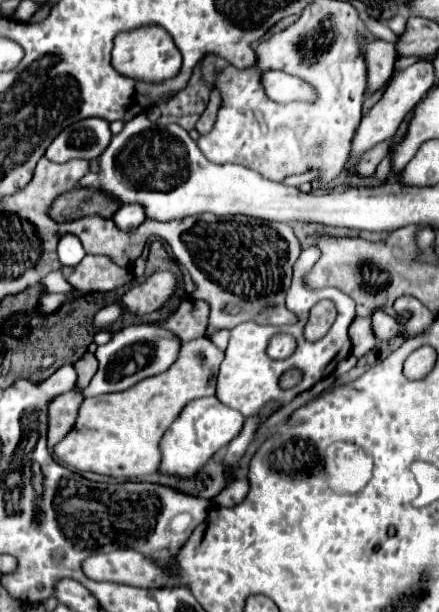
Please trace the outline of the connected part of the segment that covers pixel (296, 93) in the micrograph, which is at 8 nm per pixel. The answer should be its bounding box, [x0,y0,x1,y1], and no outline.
[264,71,318,103]

